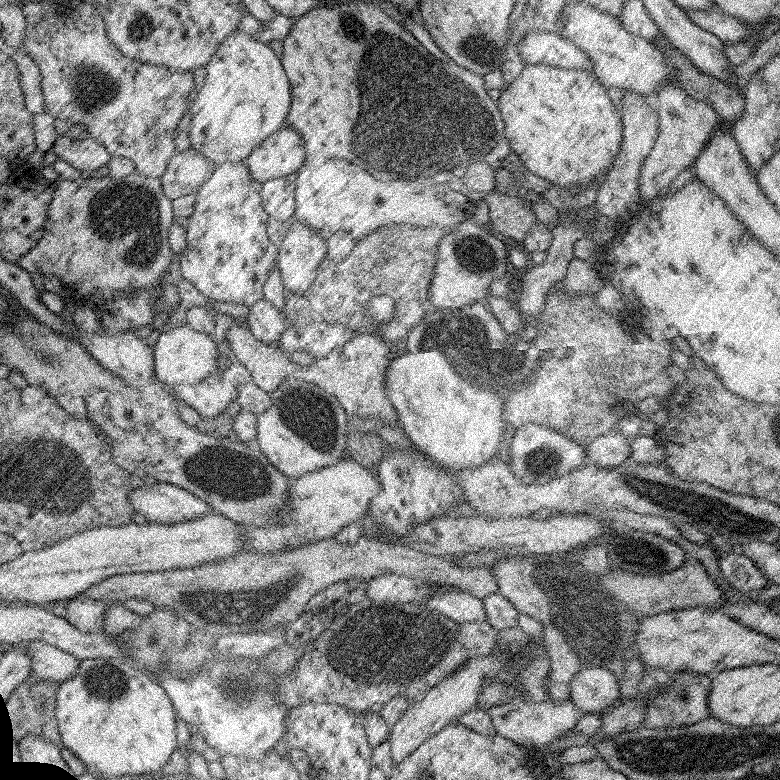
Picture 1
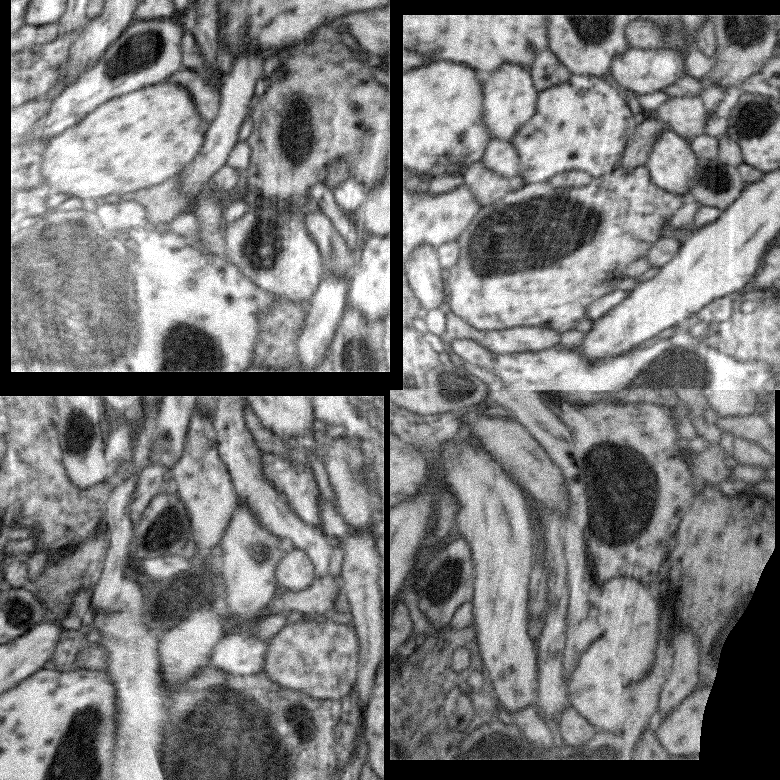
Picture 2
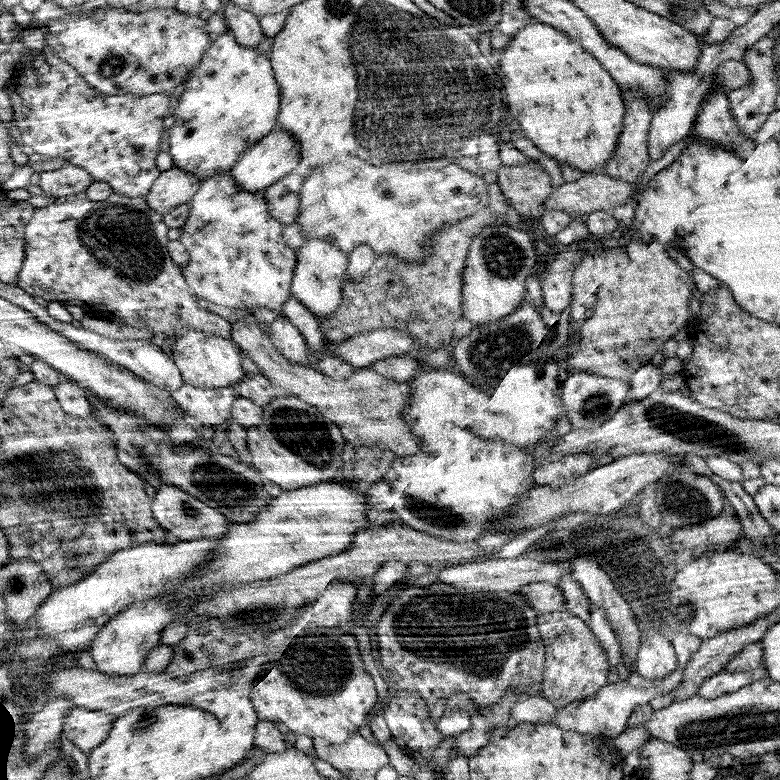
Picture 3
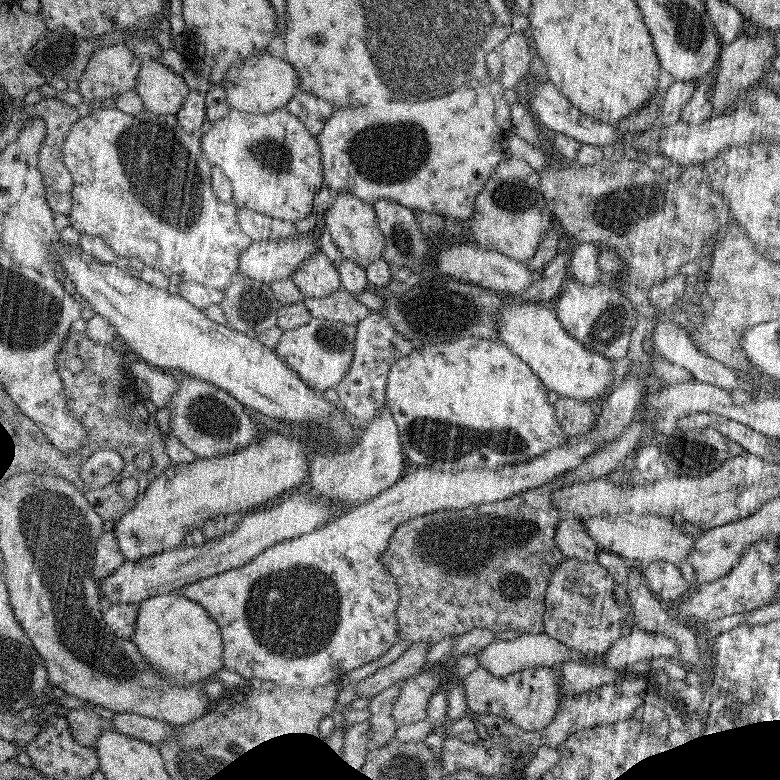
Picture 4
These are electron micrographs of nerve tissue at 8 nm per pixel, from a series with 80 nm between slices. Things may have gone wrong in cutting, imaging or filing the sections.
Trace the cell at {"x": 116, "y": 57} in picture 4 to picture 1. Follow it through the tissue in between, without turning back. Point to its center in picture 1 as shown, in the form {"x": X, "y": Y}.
{"x": 88, "y": 154}

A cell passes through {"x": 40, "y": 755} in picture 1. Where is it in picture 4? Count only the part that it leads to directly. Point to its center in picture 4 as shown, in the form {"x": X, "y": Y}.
{"x": 137, "y": 767}

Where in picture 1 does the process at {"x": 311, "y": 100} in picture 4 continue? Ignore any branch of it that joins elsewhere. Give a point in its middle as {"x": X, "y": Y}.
{"x": 279, "y": 195}

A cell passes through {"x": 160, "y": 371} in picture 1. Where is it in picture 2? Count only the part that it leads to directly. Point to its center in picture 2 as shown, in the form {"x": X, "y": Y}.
{"x": 673, "y": 161}

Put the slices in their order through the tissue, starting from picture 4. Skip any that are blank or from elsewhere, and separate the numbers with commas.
4, 2, 3, 1

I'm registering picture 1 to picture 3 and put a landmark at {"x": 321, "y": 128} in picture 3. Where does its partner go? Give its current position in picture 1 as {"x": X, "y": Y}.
{"x": 318, "y": 135}

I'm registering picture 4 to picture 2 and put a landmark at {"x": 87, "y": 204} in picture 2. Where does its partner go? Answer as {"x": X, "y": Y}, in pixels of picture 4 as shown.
{"x": 522, "y": 25}

